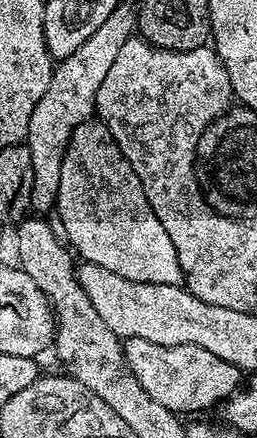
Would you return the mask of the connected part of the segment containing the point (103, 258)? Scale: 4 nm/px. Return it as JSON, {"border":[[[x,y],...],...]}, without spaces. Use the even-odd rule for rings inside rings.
{"border":[[[97,117],[84,121],[84,125],[76,125],[68,141],[64,165],[60,165],[57,215],[65,242],[79,256],[82,254],[85,262],[101,265],[111,273],[128,277],[128,281],[152,285],[183,282],[176,245],[172,245],[164,225],[160,225],[160,217],[152,213],[136,169],[128,165],[112,133]]]}

